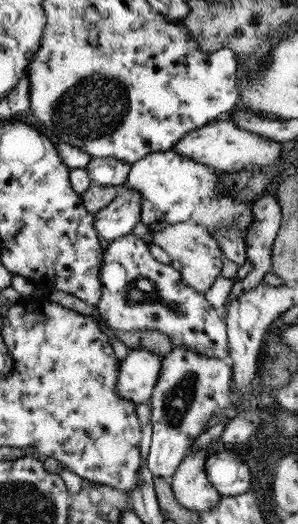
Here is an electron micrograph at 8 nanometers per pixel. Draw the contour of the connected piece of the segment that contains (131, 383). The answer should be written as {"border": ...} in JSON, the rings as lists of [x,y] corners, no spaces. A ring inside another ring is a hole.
{"border":[[[144,348],[129,349],[128,355],[120,361],[116,384],[120,397],[134,404],[147,401],[160,378],[164,357]]]}

